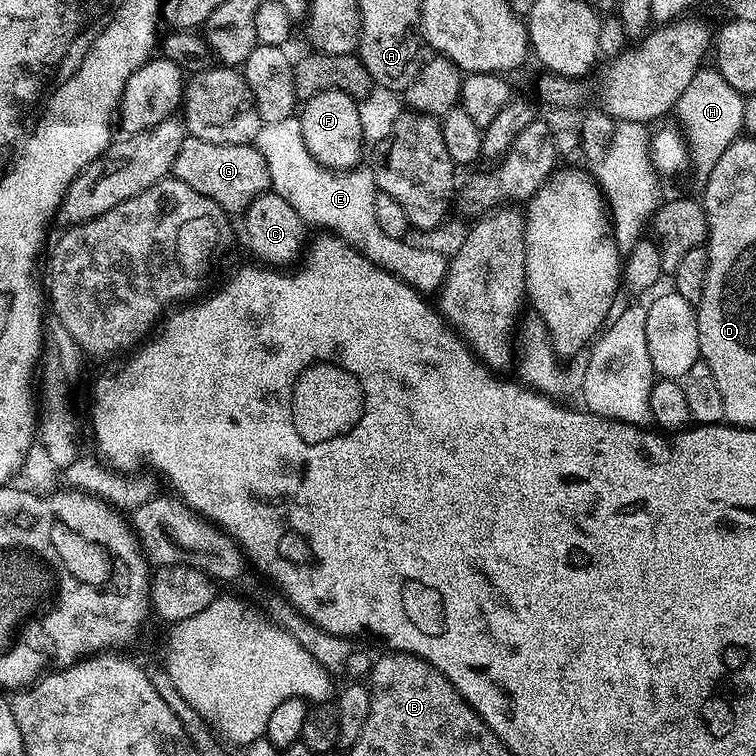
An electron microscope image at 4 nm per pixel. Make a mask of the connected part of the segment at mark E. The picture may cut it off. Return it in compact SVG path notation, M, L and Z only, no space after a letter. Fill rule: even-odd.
M295 115L285 118L283 122L261 124L254 141L256 149L266 158L266 170L270 170L270 188L277 192L294 210L298 210L298 218L302 218L305 225L318 224L322 230L333 230L337 235L347 240L352 247L358 249L367 260L374 262L382 270L394 274L399 280L404 280L421 294L435 293L443 285L448 275L449 257L435 252L432 248L416 249L408 244L407 239L389 238L382 234L382 226L378 226L378 217L374 214L374 198L377 194L376 173L371 167L357 166L347 170L329 168L312 153L312 149L304 141L302 126Z

